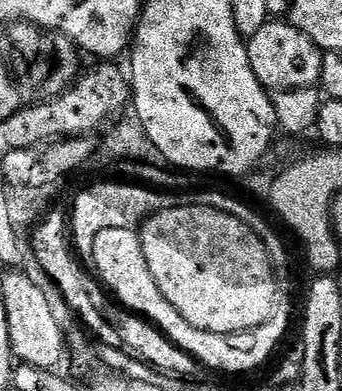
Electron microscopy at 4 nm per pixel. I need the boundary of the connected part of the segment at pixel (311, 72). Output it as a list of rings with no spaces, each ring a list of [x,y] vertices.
[[[281,18],[270,19],[257,34],[247,40],[247,47],[251,70],[255,70],[255,78],[259,78],[259,82],[270,93],[299,91],[300,88],[320,85],[323,70],[322,49],[291,22]]]

